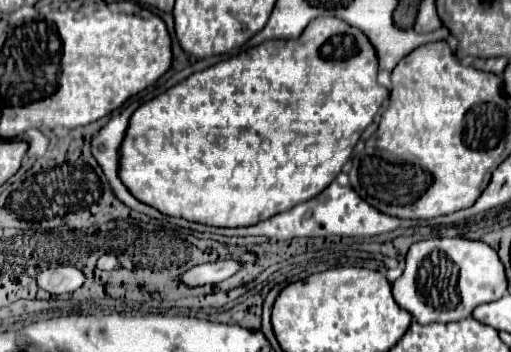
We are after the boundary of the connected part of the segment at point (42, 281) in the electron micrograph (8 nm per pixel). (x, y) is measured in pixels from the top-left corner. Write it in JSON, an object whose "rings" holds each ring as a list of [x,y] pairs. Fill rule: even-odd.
{"rings":[[[67,265],[49,267],[41,273],[37,273],[37,285],[53,295],[73,293],[75,289],[79,289],[83,285],[83,281],[85,281],[83,273],[79,269],[67,267]]]}

